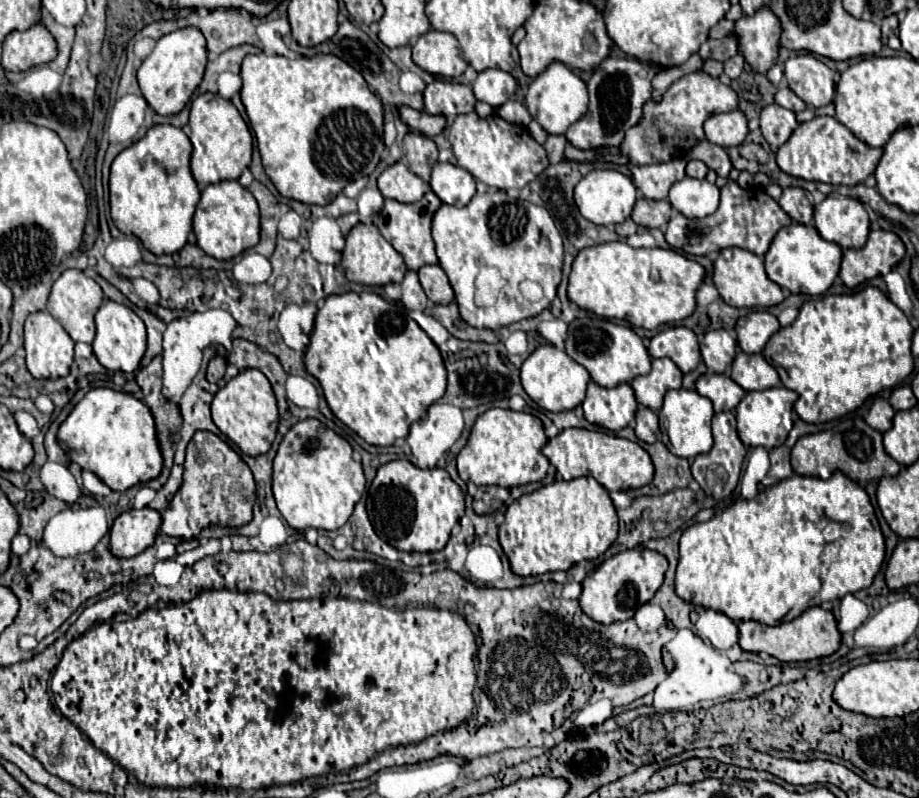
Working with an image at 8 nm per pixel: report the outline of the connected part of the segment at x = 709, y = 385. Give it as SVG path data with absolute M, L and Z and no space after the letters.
M705 373L697 379L695 389L711 399L715 413L731 411L737 407L739 399L743 399L745 389L739 387L729 375L717 375L717 373Z

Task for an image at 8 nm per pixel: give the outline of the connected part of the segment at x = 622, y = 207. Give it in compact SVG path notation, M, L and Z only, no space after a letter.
M593 169L577 183L573 197L579 207L579 213L587 221L595 225L617 225L631 215L631 209L637 199L637 189L629 177L615 169Z

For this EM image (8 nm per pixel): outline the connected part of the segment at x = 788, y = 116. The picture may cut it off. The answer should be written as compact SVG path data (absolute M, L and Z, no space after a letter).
M775 103L767 105L761 111L761 133L773 151L791 137L791 133L797 129L797 125L799 123L795 119L795 113L789 109L783 109Z

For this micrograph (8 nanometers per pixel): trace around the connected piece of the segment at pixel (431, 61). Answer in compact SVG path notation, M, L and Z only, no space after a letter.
M429 29L413 45L413 61L427 73L441 77L459 77L467 69L455 35Z

